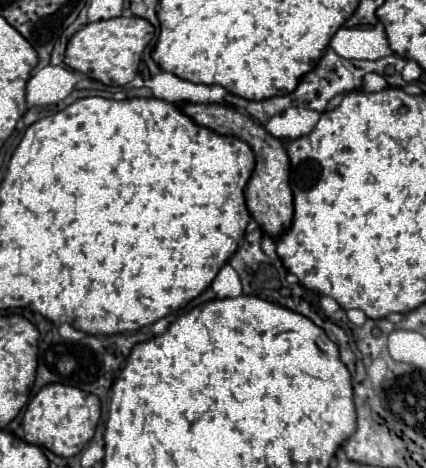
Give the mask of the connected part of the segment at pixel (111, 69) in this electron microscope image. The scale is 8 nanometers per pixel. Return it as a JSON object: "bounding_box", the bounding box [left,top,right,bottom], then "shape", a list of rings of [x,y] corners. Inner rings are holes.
{"bounding_box":[65,18,155,86],"shape":[[[111,18],[111,20],[99,20],[93,24],[83,26],[79,32],[73,34],[73,38],[67,44],[65,64],[77,72],[83,72],[85,76],[103,82],[105,86],[125,86],[129,84],[139,70],[141,54],[145,46],[151,42],[155,28],[141,18]]]}

